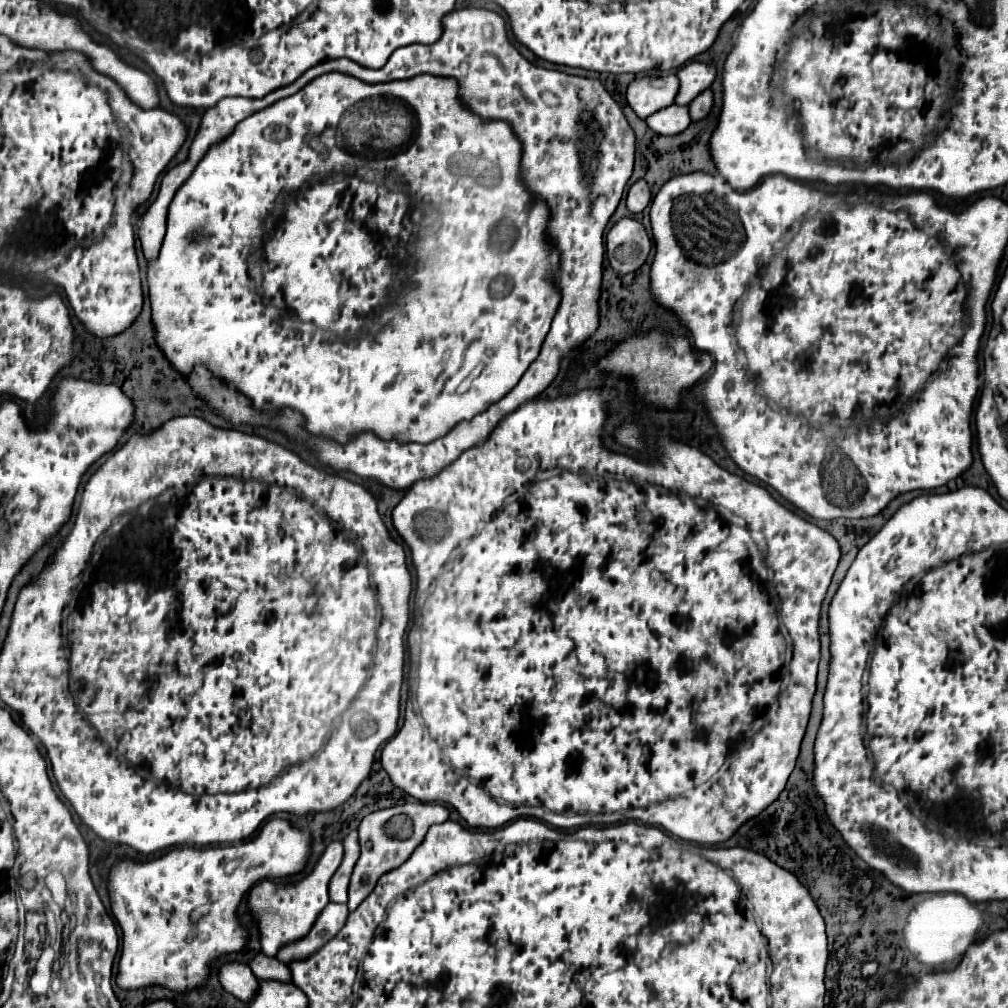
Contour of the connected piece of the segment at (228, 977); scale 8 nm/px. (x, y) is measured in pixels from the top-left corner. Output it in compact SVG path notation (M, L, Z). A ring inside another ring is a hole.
M230 962L220 968L220 982L226 992L236 996L242 1002L252 1002L258 992L258 980L246 964Z

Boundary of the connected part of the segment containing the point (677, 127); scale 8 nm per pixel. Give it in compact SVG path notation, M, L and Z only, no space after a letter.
M672 104L664 110L660 110L658 114L652 114L650 118L646 118L646 124L662 136L674 136L680 134L688 128L690 124L690 114L688 114L688 106L678 106Z

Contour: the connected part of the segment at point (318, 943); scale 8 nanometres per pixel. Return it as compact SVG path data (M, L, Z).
M330 902L320 914L320 918L316 920L316 924L312 926L310 934L282 948L278 954L278 960L284 964L290 964L292 960L298 960L298 958L310 958L310 954L316 954L318 948L322 948L328 940L332 940L340 932L340 928L346 924L346 918L348 918L346 904Z

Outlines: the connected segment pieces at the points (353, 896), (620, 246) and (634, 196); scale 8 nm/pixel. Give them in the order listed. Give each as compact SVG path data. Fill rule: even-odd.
M400 804L368 814L358 828L362 856L354 868L350 890L348 890L350 912L354 912L358 904L376 888L376 882L380 880L382 874L402 866L412 856L412 852L420 846L432 824L442 824L448 820L448 816L450 810L442 804Z
M634 218L618 220L606 234L606 256L610 266L628 274L638 270L652 250L652 240L648 238L644 226Z
M638 180L636 184L632 184L632 188L628 190L628 198L626 198L626 206L632 214L642 212L650 202L650 190L648 184L644 180Z

